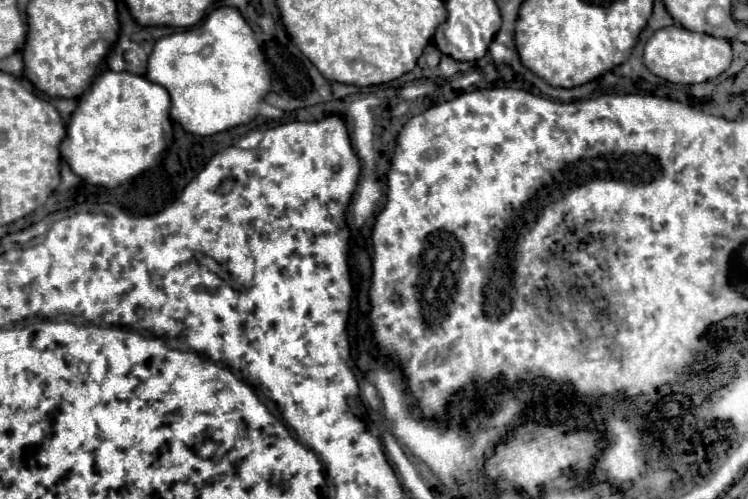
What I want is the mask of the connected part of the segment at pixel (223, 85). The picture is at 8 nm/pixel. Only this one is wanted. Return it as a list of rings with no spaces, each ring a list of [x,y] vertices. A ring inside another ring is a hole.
[[[218,7],[200,25],[196,25],[196,29],[158,39],[148,57],[146,77],[152,83],[162,85],[170,93],[172,99],[170,117],[178,121],[184,131],[200,137],[208,137],[250,123],[258,115],[258,107],[270,91],[268,67],[262,49],[256,41],[256,33],[244,21],[242,13],[236,7]]]

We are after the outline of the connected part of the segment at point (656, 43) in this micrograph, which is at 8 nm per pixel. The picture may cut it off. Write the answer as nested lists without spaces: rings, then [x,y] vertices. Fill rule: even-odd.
[[[682,25],[658,29],[644,47],[644,65],[658,77],[670,83],[694,85],[722,75],[732,63],[732,47],[728,39],[716,39],[706,33],[694,33]]]

